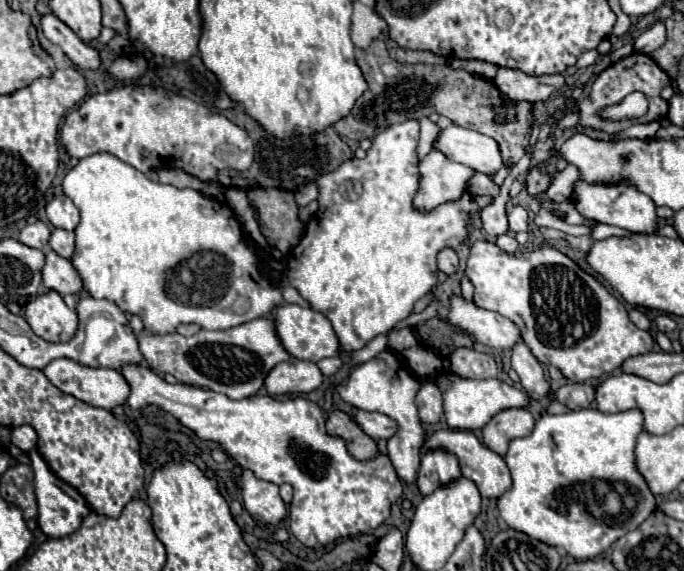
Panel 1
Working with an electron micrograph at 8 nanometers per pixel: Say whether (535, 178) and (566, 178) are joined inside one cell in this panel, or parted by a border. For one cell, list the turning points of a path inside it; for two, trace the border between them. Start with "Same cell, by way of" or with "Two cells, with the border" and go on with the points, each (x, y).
Two cells, with the border (544, 196), (547, 192), (547, 189), (549, 188), (549, 185), (551, 184), (552, 178)

